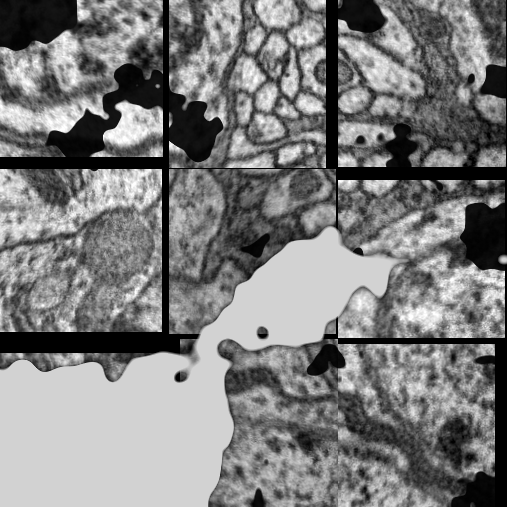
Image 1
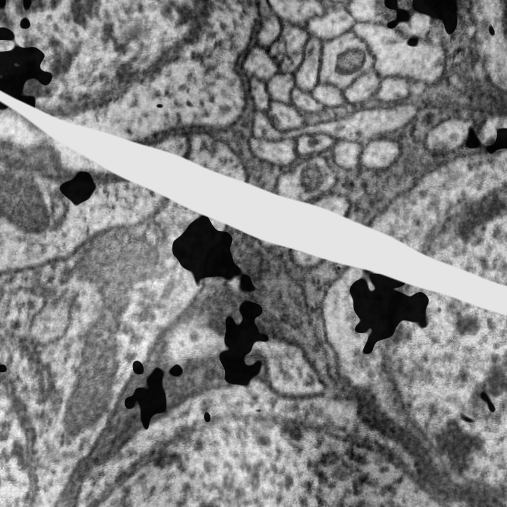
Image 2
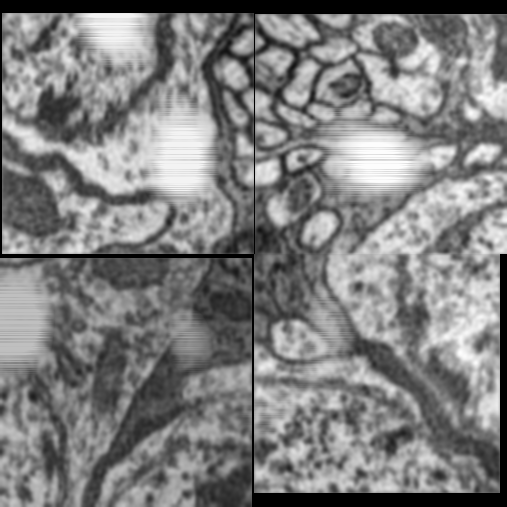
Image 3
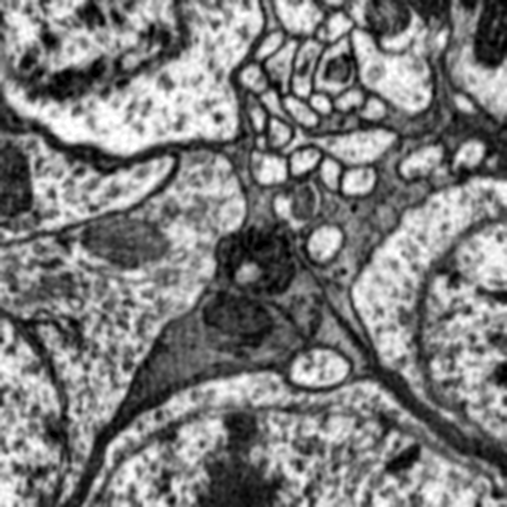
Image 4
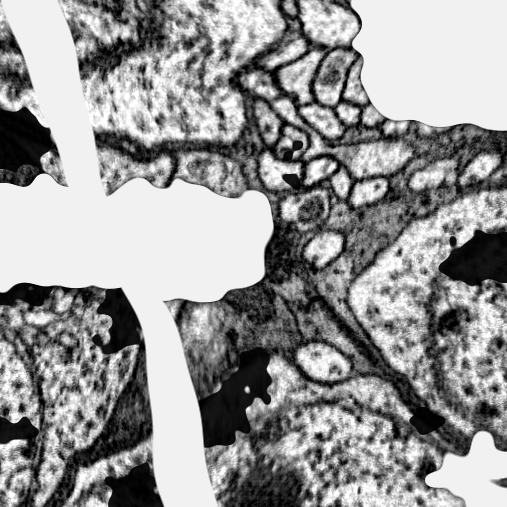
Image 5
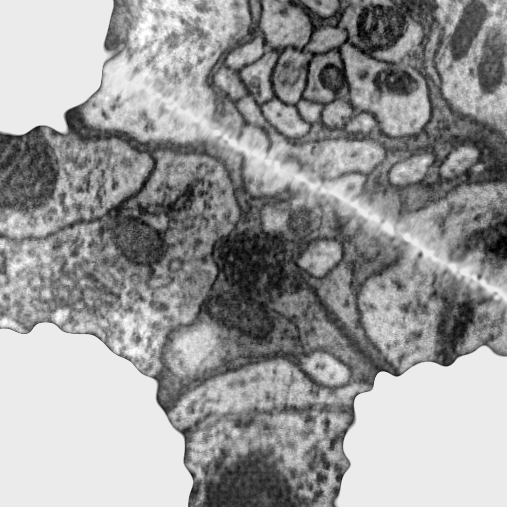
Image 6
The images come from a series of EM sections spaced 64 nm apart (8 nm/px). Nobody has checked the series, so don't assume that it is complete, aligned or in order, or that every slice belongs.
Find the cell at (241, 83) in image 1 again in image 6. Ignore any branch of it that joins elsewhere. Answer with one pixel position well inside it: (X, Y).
(227, 79)

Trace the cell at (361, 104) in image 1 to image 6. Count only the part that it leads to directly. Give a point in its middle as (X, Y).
(336, 114)

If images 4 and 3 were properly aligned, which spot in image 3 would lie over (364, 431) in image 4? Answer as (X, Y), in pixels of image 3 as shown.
(360, 403)

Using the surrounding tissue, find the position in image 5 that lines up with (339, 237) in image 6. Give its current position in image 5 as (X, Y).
(341, 234)

